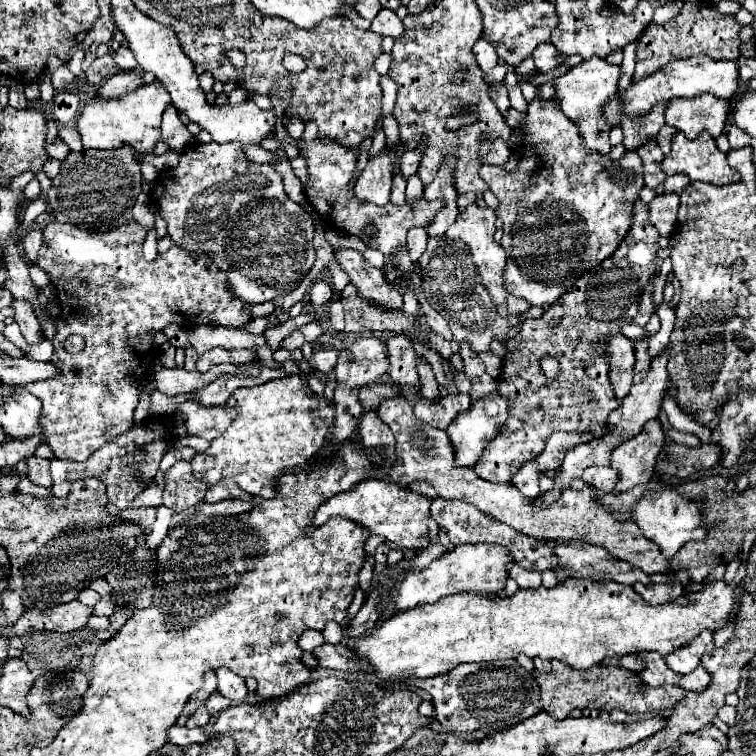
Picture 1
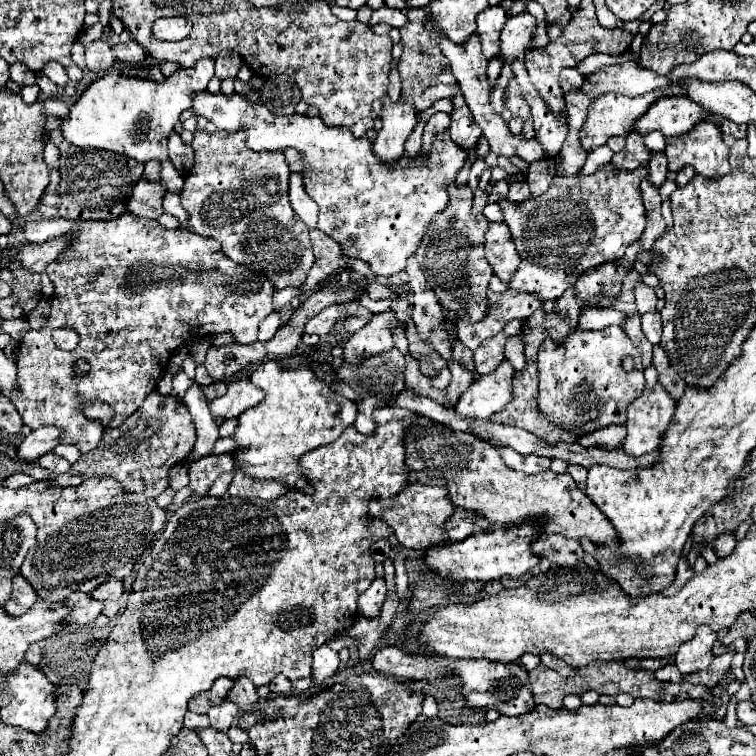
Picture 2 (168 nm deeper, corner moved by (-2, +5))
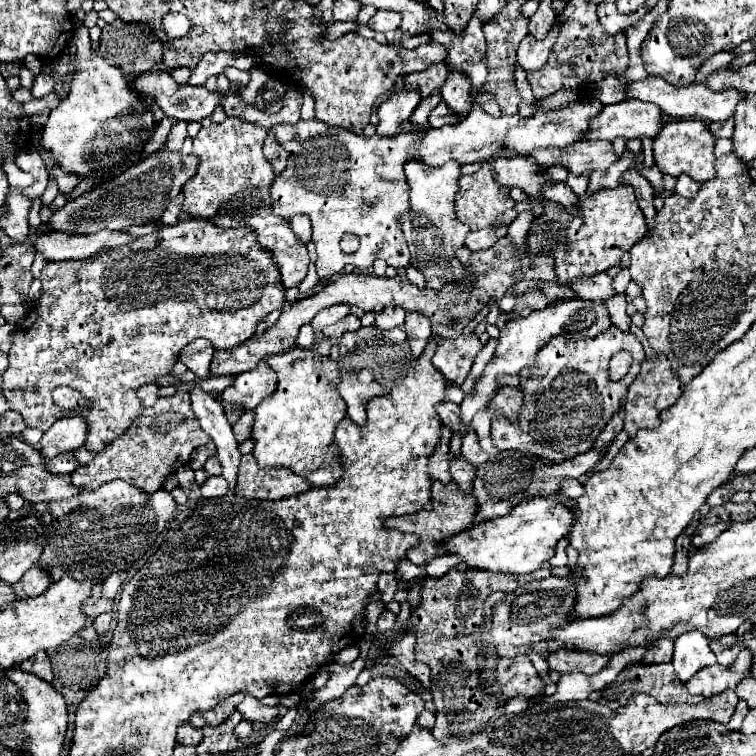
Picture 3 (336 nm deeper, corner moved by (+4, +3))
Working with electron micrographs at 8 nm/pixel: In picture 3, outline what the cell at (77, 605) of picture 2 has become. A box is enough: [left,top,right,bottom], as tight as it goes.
[84,583,114,619]

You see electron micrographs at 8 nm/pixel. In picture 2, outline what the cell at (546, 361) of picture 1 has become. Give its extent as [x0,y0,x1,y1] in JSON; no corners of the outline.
[538,325,644,433]

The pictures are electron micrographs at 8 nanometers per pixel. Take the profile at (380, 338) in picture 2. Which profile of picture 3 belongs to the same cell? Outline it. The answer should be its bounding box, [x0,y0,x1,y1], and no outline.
[376,305,406,329]

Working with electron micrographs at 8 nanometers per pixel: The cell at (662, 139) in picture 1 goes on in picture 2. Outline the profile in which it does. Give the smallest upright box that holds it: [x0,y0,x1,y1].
[644,133,666,151]

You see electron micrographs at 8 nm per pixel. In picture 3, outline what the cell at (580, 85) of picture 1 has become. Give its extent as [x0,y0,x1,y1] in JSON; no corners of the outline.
[626,77,744,121]

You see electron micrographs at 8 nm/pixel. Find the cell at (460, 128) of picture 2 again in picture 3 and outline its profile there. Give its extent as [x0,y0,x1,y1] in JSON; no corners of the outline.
[442,71,472,119]

